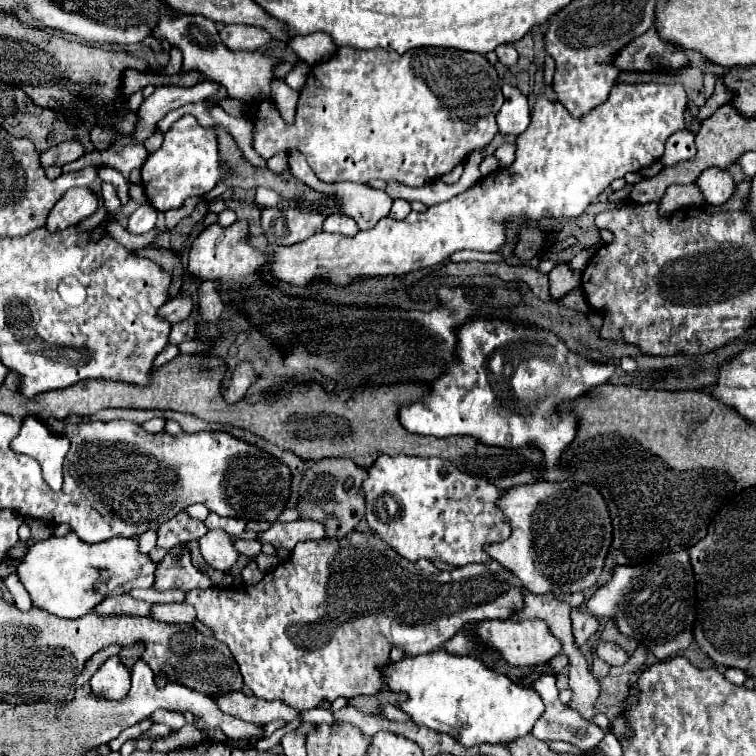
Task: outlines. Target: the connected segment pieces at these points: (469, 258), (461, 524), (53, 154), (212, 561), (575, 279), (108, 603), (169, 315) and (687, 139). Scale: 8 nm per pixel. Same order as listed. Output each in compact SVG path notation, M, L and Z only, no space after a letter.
M462 250L450 256L452 262L504 262L502 254L486 254L486 252L472 252L472 250Z
M380 456L368 468L362 490L370 530L400 556L414 562L420 558L454 566L486 562L484 546L510 536L510 524L494 506L502 490L482 478L462 474L442 458Z
M62 142L58 146L52 146L50 150L40 154L40 164L42 168L50 168L50 166L58 166L62 168L64 164L70 164L74 160L78 160L84 154L84 148L80 142Z
M222 530L208 532L204 538L198 540L198 544L200 544L200 552L202 552L204 560L214 570L228 572L238 560L238 552L232 546L232 538Z
M560 262L558 266L552 268L552 272L548 274L550 280L550 294L552 298L562 298L564 294L568 294L570 290L580 286L580 278L582 272L576 272L568 266L568 262Z
M128 594L118 598L106 598L102 604L98 604L92 612L100 616L120 616L120 614L134 614L134 616L148 616L150 604L130 598Z
M178 294L176 298L172 298L170 302L166 302L166 304L158 310L158 316L164 318L166 322L170 322L170 324L176 324L176 322L188 318L188 316L190 316L190 310L192 310L192 300L190 300L190 296L180 296L180 294Z
M680 130L668 138L666 152L660 158L660 162L662 162L662 166L672 166L682 160L690 160L694 154L696 154L694 134L690 130Z

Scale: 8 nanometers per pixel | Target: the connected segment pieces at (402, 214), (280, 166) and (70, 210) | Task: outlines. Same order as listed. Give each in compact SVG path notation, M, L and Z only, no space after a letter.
M394 200L394 204L392 204L392 210L390 210L390 218L394 218L394 220L402 220L402 218L406 218L410 214L410 204L406 202L406 200Z
M284 152L280 154L274 154L270 160L268 160L268 168L274 172L274 174L284 174L288 170L288 156Z
M72 188L68 190L56 206L50 210L46 218L46 230L50 234L56 234L68 226L78 224L80 220L88 218L96 210L96 196L88 188Z

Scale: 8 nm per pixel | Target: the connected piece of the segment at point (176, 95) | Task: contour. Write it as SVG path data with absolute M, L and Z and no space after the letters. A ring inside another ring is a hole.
M200 82L196 86L158 86L156 92L146 98L138 110L138 122L134 126L134 132L130 134L130 140L134 144L144 144L148 136L154 132L154 126L158 120L162 120L168 112L202 100L216 100L216 94L222 86L216 82Z

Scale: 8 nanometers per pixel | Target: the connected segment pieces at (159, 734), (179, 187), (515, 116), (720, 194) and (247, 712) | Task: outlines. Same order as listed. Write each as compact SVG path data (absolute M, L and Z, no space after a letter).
M157 723L152 728L150 728L148 732L142 734L140 739L147 739L149 737L162 738L162 737L166 737L166 734L171 734L171 733L172 733L172 729L169 726L161 723Z
M182 116L172 124L172 128L164 134L164 142L160 150L148 154L142 166L142 186L148 202L156 210L174 210L184 204L190 196L208 194L222 176L228 176L220 170L218 156L218 138L214 130L206 130L198 124L194 116Z
M504 84L502 86L502 94L504 94L504 104L496 116L498 120L498 128L502 134L522 134L528 124L530 124L530 106L528 106L528 98L524 94L520 94L518 88Z
M720 168L704 170L704 174L700 174L700 178L694 184L702 192L706 204L712 204L712 206L724 204L734 192L732 176Z
M230 692L228 696L216 696L214 698L218 708L224 710L230 716L236 716L244 722L266 726L270 722L282 720L284 724L292 724L300 718L300 712L292 710L288 704L280 700L264 700L254 696L244 696L242 692Z

